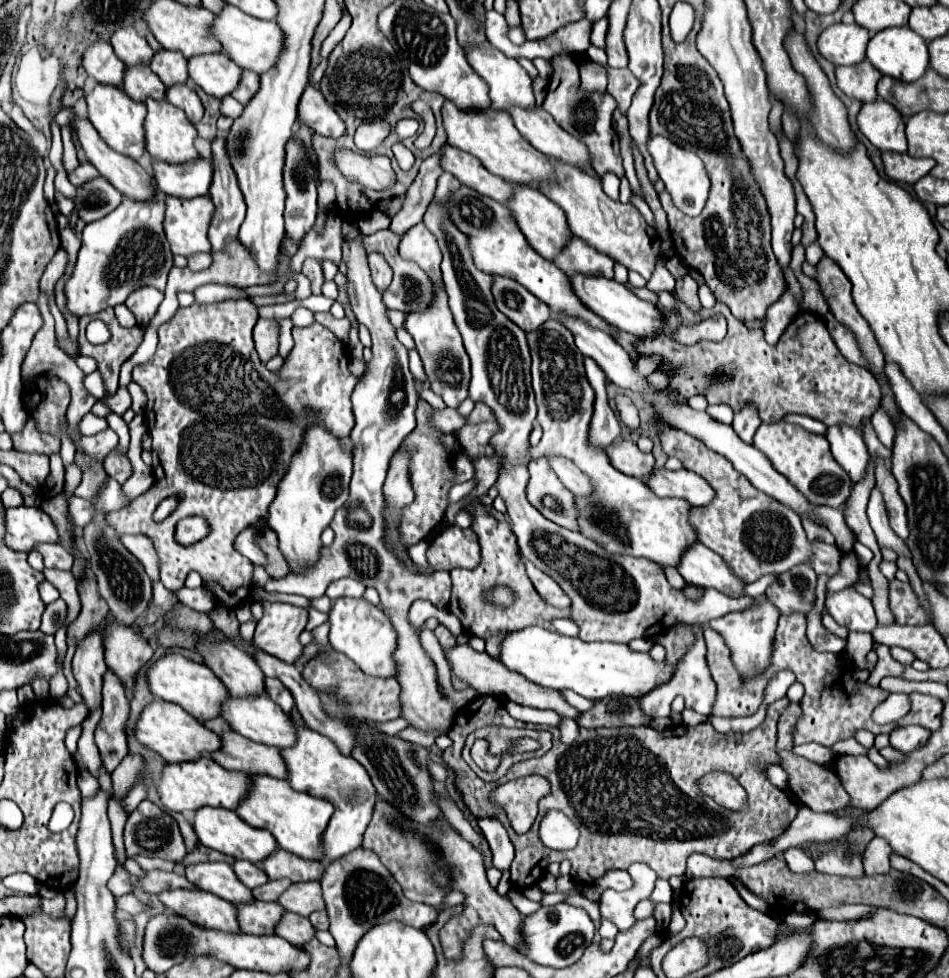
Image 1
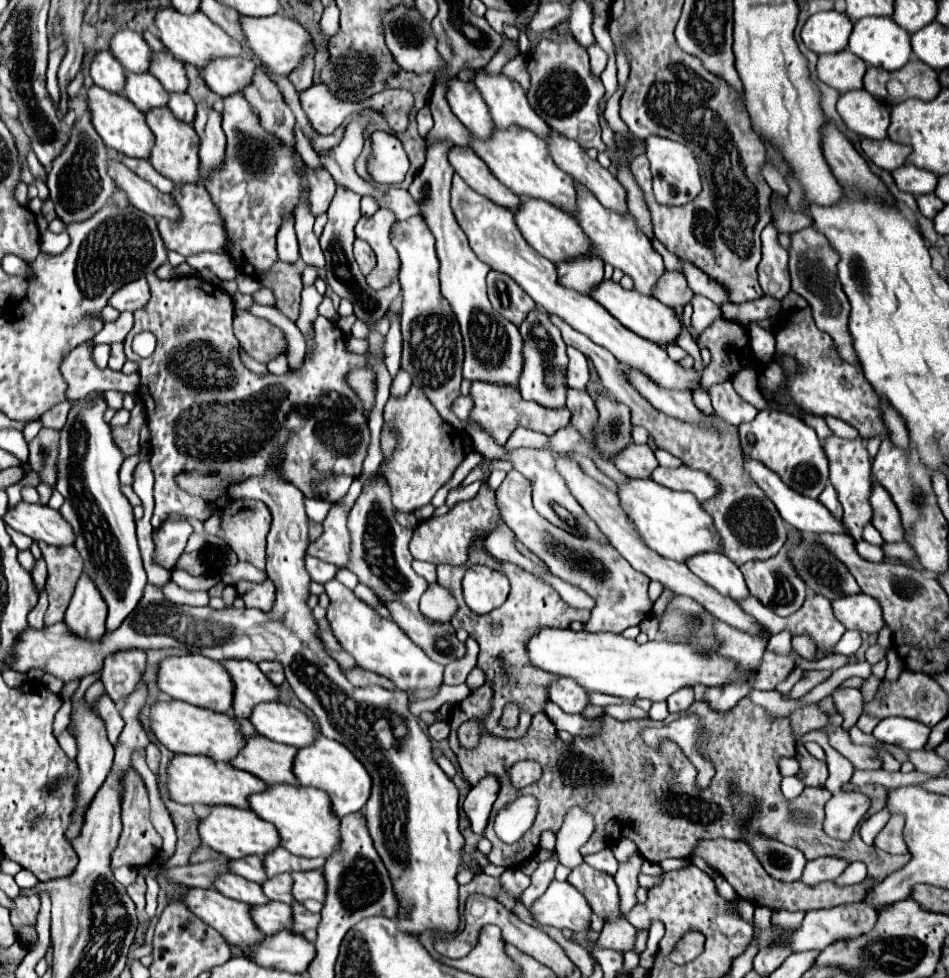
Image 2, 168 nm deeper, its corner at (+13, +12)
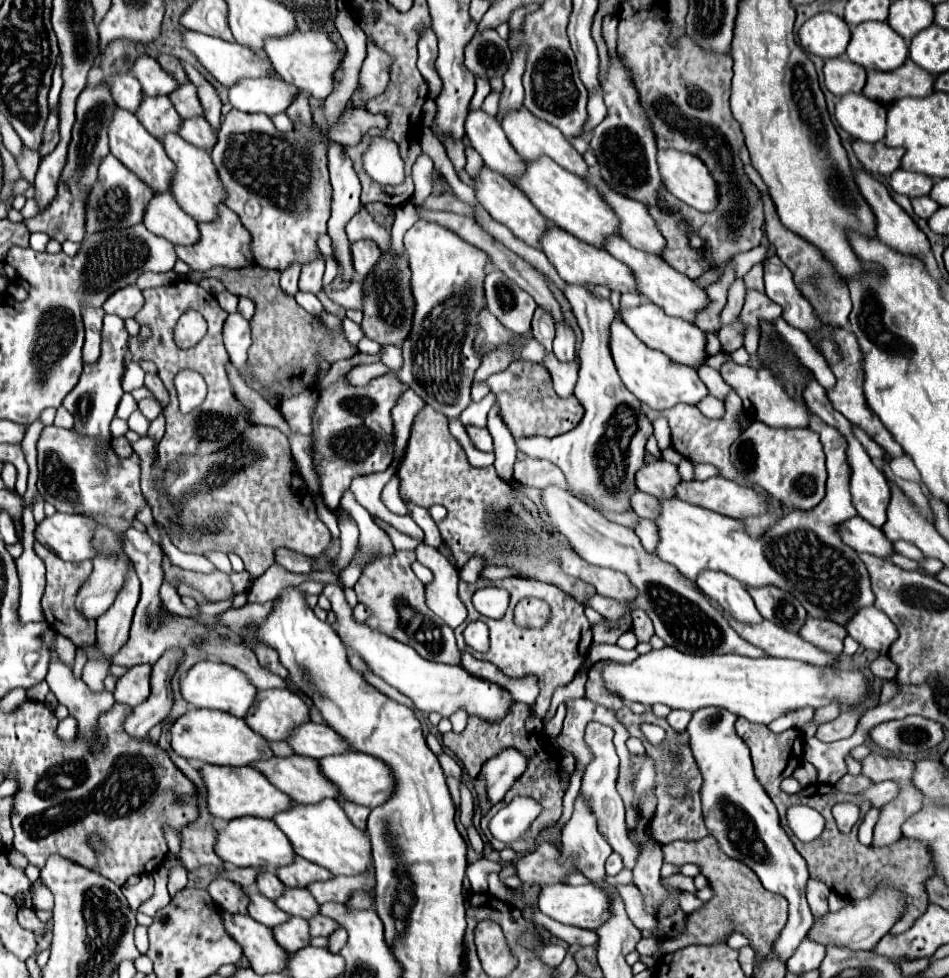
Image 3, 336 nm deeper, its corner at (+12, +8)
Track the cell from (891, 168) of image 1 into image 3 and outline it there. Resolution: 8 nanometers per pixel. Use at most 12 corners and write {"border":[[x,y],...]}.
{"border":[[853,142],[867,172],[889,176],[901,164],[903,148],[883,142]]}

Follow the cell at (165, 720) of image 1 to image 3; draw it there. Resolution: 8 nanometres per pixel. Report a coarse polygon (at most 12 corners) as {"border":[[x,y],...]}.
{"border":[[205,708],[171,726],[187,760],[251,766],[273,756],[243,718]]}

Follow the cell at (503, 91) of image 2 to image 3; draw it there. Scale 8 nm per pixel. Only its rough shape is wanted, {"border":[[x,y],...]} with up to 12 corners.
{"border":[[527,108],[501,122],[523,160],[549,156],[587,176],[583,156],[549,122]]}

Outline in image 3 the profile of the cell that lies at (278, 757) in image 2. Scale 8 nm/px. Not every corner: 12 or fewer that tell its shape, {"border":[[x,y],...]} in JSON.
{"border":[[313,758],[255,762],[297,804],[337,800],[339,788]]}

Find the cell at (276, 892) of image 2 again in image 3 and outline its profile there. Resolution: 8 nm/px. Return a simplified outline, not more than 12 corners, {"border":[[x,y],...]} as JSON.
{"border":[[285,888],[275,904],[311,920],[319,904],[307,888]]}

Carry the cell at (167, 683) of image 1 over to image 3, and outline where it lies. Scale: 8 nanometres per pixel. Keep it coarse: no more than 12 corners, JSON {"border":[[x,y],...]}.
{"border":[[197,662],[181,678],[195,708],[245,718],[257,688],[237,668]]}

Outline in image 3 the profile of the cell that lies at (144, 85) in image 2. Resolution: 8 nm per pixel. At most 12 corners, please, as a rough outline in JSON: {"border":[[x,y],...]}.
{"border":[[167,96],[143,98],[137,118],[161,142],[179,132]]}

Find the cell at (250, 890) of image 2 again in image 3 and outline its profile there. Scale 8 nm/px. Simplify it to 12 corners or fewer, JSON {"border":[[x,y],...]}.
{"border":[[249,894],[249,916],[267,928],[291,916],[261,894]]}

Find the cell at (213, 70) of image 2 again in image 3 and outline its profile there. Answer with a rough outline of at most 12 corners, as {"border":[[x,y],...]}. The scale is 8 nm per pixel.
{"border":[[279,78],[241,80],[229,102],[241,112],[285,112],[299,88]]}

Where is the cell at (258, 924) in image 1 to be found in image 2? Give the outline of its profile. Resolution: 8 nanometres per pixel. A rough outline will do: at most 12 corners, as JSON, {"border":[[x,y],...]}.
{"border":[[284,902],[252,906],[250,916],[266,936],[290,930],[292,908]]}

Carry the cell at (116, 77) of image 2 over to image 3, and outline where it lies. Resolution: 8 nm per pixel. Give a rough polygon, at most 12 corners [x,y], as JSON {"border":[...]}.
{"border":[[131,74],[111,78],[119,108],[133,114],[143,100],[141,84]]}

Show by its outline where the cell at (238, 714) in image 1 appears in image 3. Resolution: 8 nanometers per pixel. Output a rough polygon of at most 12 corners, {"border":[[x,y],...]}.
{"border":[[307,722],[287,742],[315,760],[353,750],[325,724]]}

